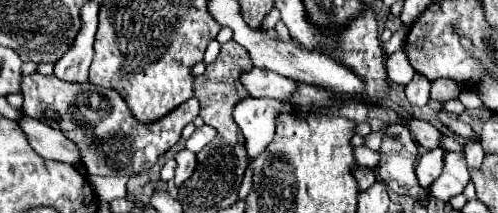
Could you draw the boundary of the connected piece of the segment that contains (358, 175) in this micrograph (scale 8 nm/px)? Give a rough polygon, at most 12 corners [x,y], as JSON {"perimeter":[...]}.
{"perimeter":[[355,167],[353,175],[359,191],[365,191],[377,181],[375,169]]}

